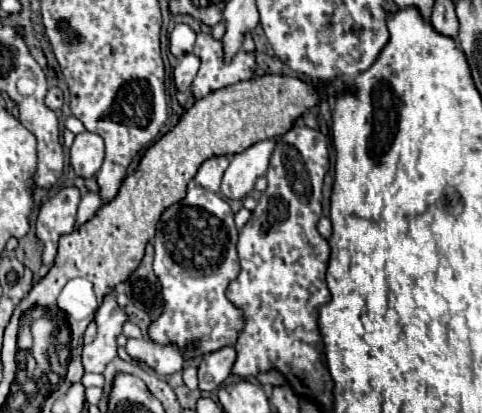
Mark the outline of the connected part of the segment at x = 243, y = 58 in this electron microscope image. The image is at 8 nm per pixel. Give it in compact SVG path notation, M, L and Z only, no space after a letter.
M211 33L197 35L195 55L201 59L201 69L195 77L195 83L191 83L191 87L189 87L189 91L195 99L201 99L215 89L227 87L229 83L237 83L241 79L251 79L257 69L255 51L247 53L247 51L239 49L235 53L235 57L229 63L225 63L223 41L213 39Z

